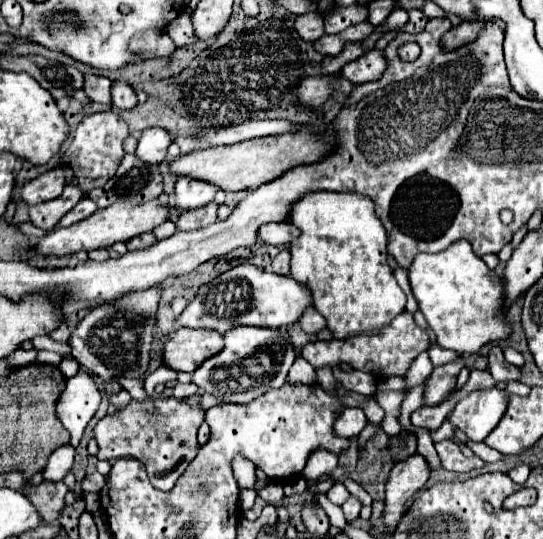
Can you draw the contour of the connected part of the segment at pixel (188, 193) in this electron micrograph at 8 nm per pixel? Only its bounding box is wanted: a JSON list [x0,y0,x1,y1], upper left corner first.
[174,177,216,213]

